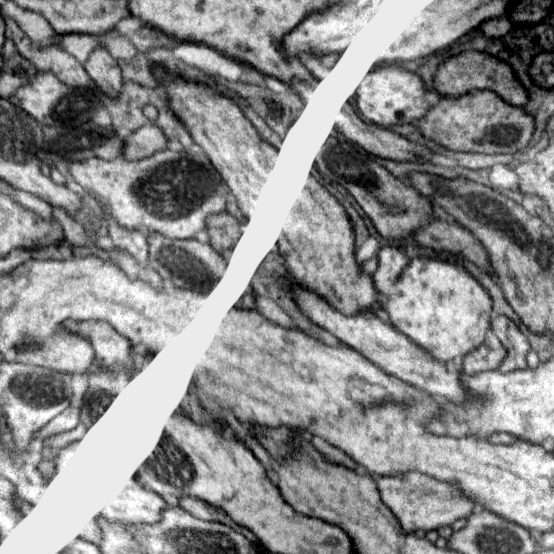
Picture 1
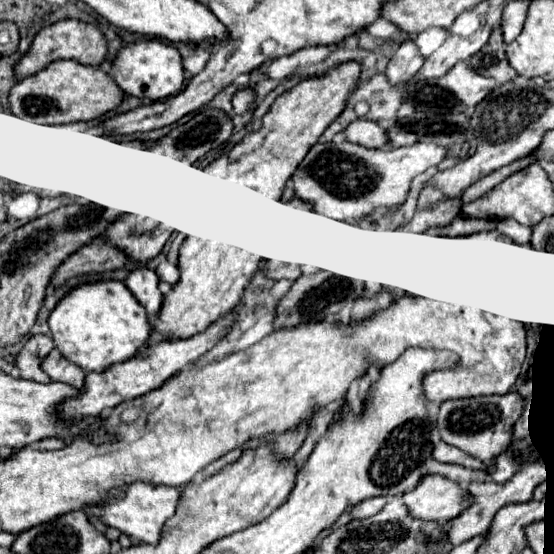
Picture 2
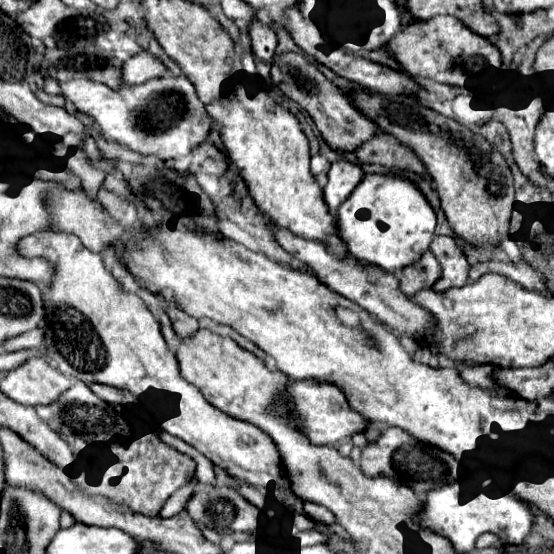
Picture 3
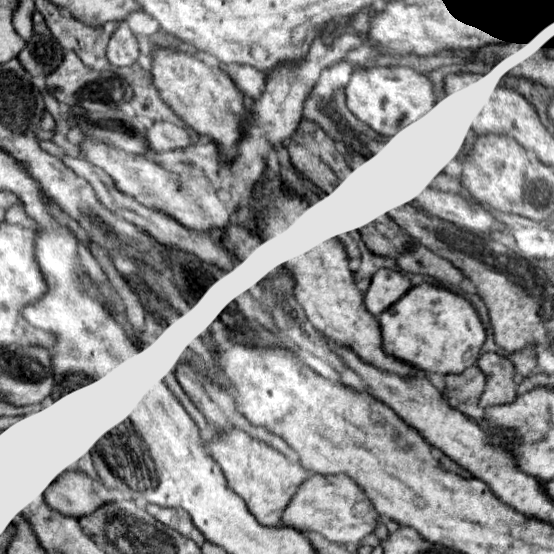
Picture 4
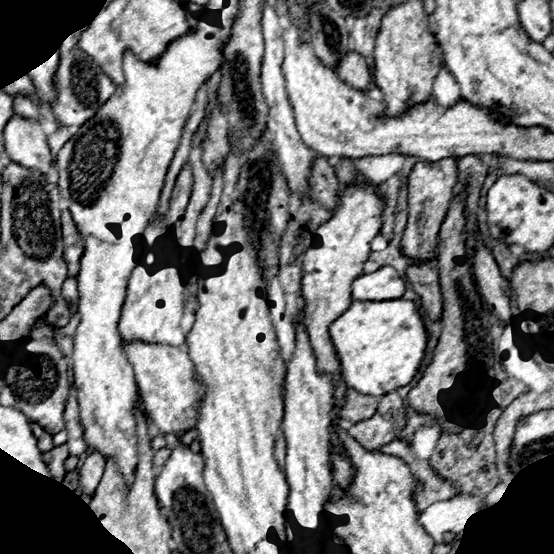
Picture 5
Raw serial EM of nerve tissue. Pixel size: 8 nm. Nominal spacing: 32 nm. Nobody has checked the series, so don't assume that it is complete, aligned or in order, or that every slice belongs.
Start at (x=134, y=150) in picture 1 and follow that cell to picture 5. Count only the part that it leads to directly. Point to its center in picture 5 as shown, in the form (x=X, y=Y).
(x=352, y=70)

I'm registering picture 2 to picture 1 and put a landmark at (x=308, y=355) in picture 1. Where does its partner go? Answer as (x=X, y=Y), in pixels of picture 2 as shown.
(x=231, y=373)

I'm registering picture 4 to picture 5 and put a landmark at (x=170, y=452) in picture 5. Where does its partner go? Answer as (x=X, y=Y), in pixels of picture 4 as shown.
(x=379, y=547)

